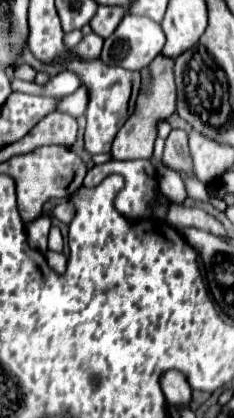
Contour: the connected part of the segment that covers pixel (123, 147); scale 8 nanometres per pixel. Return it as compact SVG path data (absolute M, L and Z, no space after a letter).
M158 56L148 66L152 74L152 86L148 86L148 94L140 94L136 108L132 116L126 120L126 124L120 128L114 144L112 144L112 156L114 160L134 160L134 158L150 158L152 146L158 136L158 122L166 120L176 110L176 86L174 86L174 62L170 58Z

